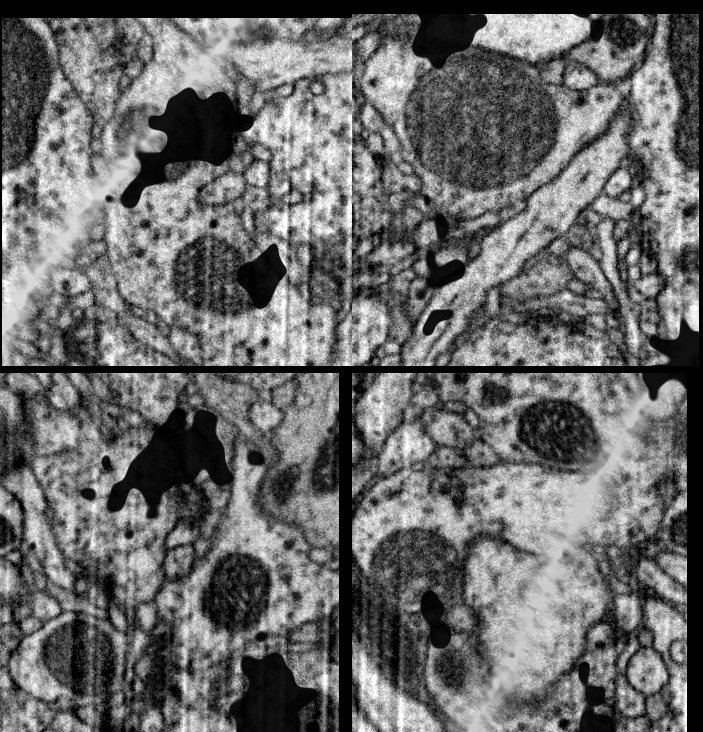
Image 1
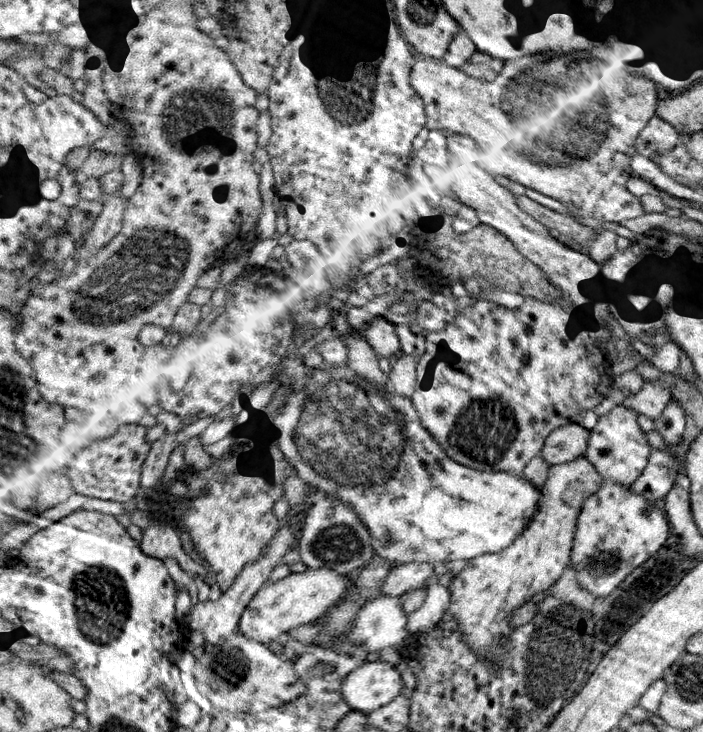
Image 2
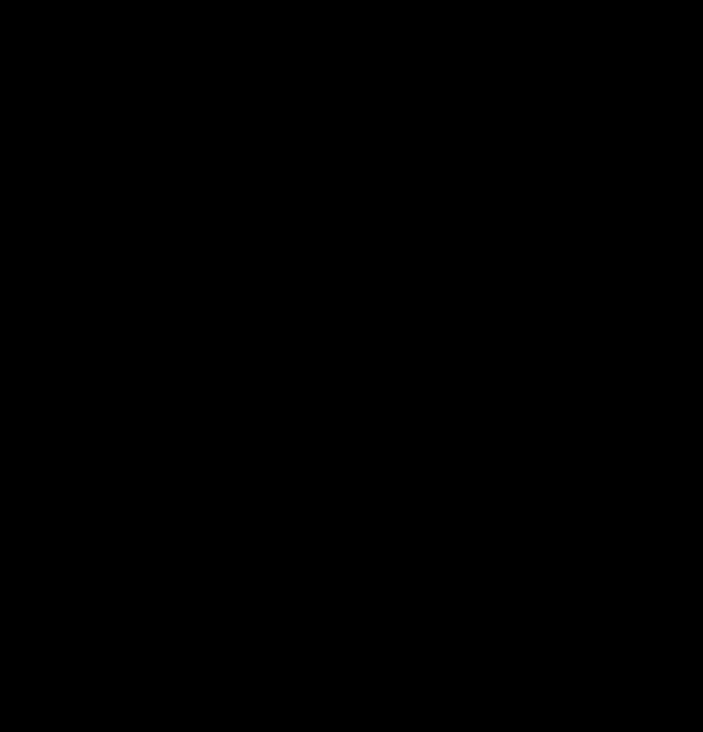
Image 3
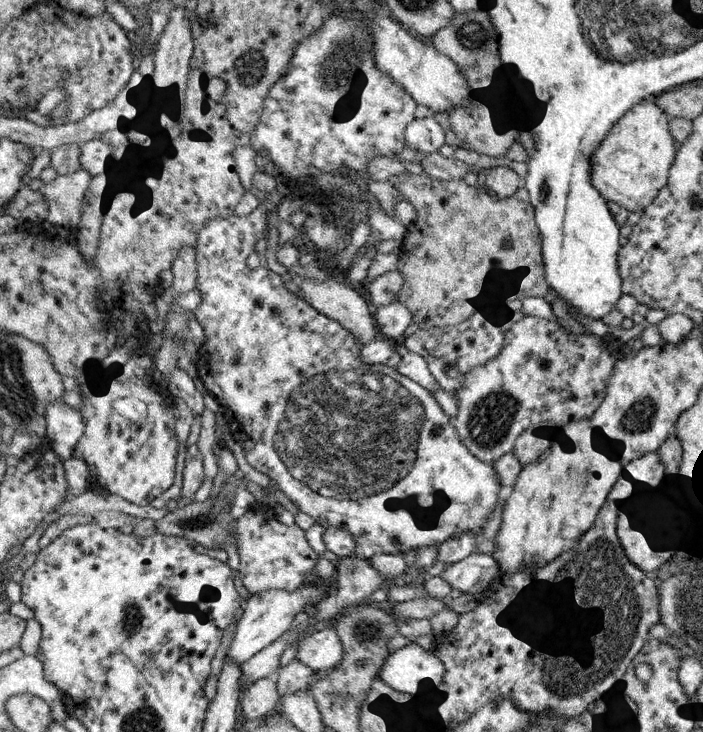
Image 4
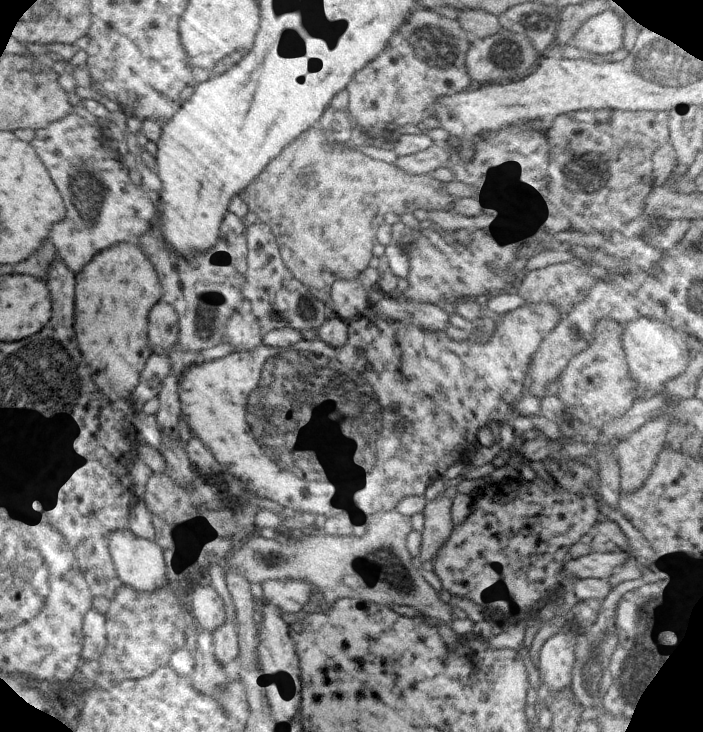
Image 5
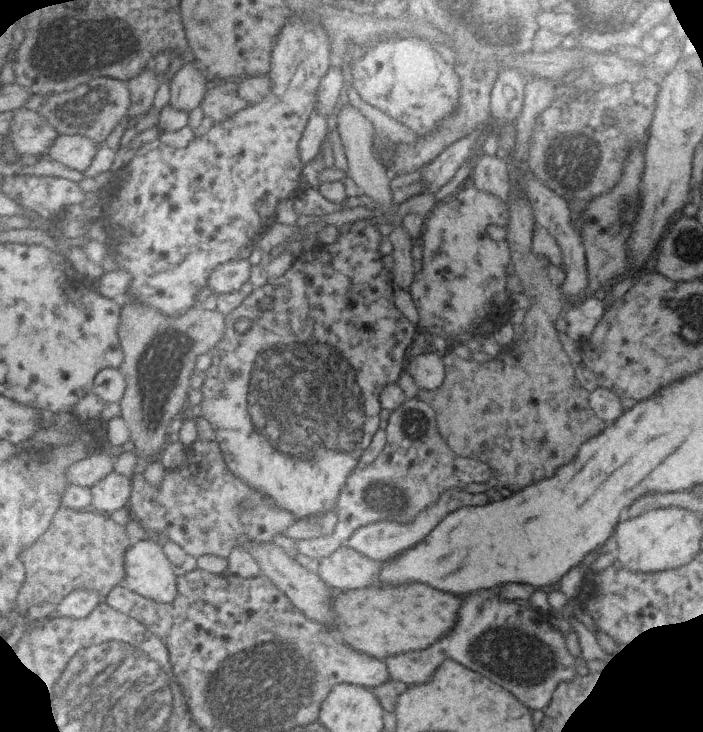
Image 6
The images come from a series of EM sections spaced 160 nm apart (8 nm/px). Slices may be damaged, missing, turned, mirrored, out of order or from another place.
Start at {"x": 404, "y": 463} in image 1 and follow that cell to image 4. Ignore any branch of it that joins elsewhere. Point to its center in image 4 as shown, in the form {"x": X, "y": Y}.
{"x": 648, "y": 392}

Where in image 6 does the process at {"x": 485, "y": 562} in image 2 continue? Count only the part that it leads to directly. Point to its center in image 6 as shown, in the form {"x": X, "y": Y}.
{"x": 382, "y": 621}

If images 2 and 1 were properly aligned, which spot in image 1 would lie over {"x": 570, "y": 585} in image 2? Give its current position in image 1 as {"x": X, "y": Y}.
{"x": 443, "y": 588}

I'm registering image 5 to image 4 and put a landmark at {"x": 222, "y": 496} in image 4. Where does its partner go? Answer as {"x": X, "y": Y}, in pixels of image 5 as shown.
{"x": 393, "y": 549}

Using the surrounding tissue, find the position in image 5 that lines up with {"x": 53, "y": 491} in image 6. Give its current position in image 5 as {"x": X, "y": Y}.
{"x": 208, "y": 653}

